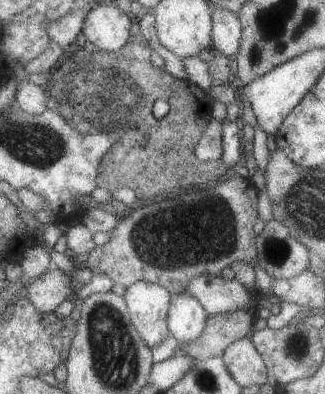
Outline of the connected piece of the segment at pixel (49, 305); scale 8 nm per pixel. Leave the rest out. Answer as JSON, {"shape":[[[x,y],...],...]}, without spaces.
{"shape":[[[49,270],[37,276],[27,286],[26,298],[39,313],[51,313],[63,302],[73,297],[75,283],[63,271]]]}

